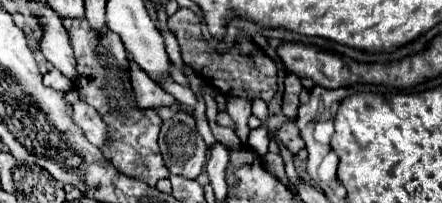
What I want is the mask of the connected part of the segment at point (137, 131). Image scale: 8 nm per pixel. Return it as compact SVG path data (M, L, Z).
M66 18L62 22L68 30L70 44L78 62L78 80L74 82L74 88L80 100L94 106L96 112L102 116L102 122L110 128L110 144L106 144L106 148L100 148L102 154L124 176L144 180L146 184L156 186L156 180L168 176L158 148L158 132L162 120L154 110L142 112L138 108L128 74L130 56L120 36L110 32L108 28L102 28L102 32L94 32L86 18Z

